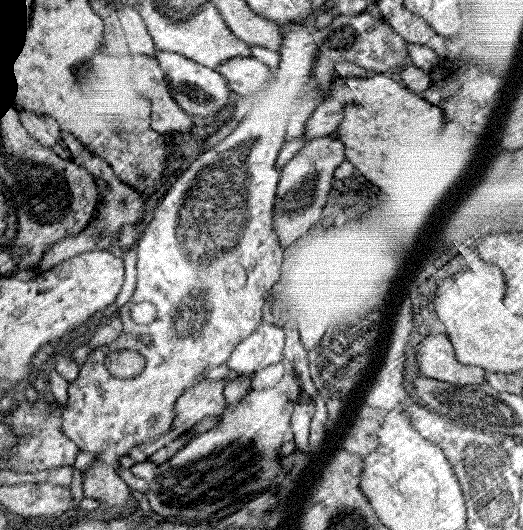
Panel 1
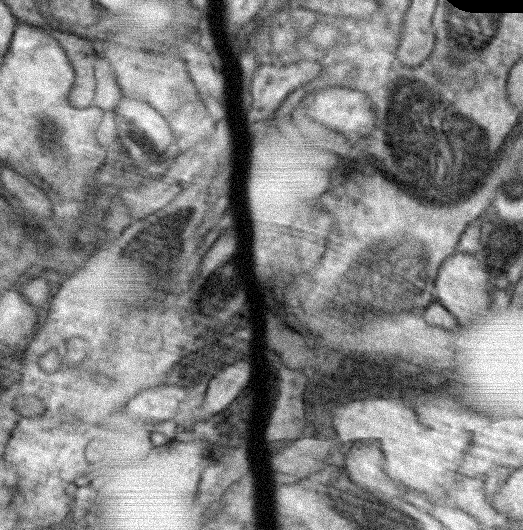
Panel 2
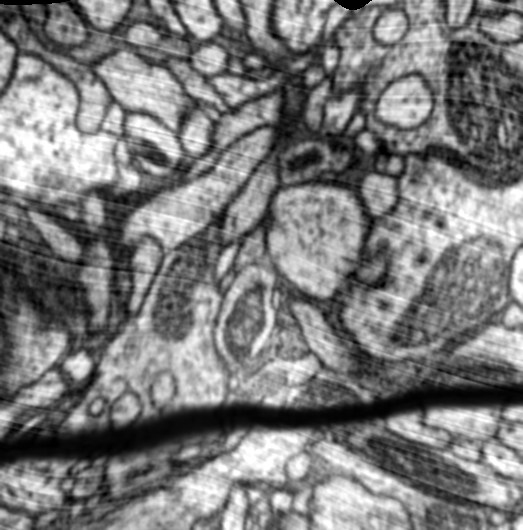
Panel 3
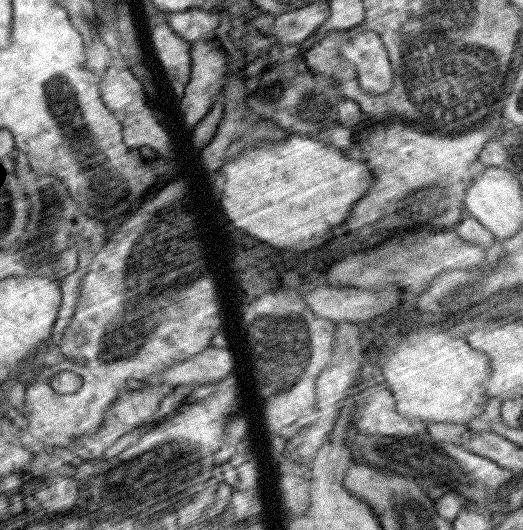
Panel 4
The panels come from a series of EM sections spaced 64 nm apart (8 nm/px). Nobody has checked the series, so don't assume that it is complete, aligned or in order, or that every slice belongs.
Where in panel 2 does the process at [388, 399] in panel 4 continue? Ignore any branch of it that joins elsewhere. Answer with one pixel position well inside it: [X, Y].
[365, 466]

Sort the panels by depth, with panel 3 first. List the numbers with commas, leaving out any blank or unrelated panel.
3, 2, 1, 4

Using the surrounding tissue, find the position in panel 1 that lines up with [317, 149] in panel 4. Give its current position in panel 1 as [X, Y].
[400, 90]

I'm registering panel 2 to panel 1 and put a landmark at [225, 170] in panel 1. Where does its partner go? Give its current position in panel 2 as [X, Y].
[163, 238]

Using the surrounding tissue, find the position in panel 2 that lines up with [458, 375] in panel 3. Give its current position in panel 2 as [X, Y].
[370, 358]

